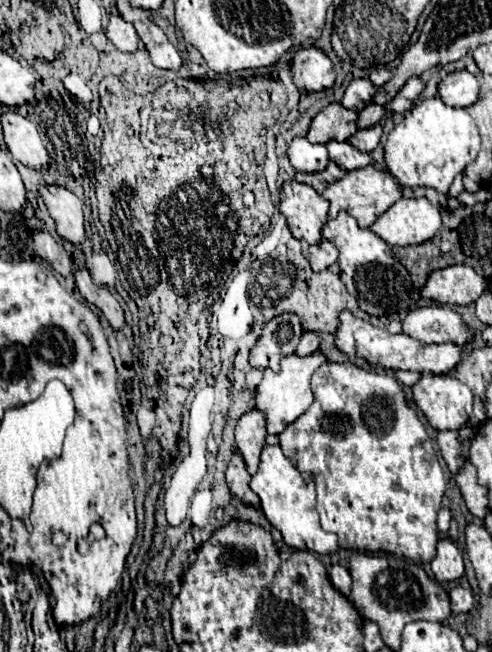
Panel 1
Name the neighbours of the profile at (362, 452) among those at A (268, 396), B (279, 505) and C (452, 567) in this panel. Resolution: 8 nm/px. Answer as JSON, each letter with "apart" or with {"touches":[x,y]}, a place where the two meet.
{"A":{"touches":[310,404]},"B":{"touches":[319,519]},"C":{"touches":[435,553]}}

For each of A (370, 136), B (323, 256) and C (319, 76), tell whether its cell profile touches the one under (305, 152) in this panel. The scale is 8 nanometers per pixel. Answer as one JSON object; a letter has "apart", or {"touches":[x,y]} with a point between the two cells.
{"A":"apart","B":"apart","C":"apart"}

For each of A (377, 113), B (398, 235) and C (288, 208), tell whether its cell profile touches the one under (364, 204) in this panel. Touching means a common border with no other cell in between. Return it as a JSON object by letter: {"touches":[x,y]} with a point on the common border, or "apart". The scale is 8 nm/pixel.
{"A":"apart","B":{"touches":[384,212]},"C":{"touches":[328,205]}}

